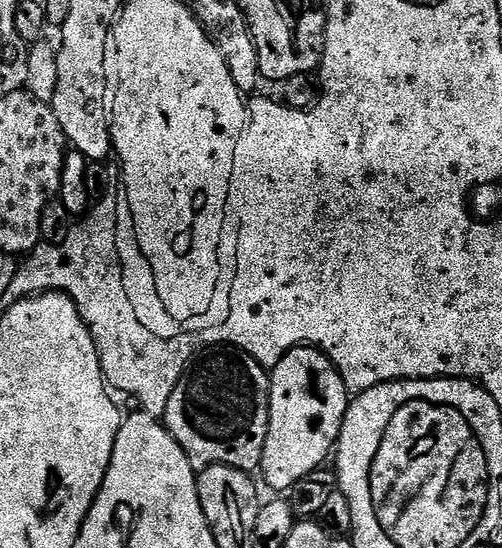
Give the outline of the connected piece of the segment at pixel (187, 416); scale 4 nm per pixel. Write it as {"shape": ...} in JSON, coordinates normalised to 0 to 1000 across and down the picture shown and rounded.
{"shape":[[[426,639],[416,646],[376,666],[335,730],[339,790],[396,849],[450,847],[512,863],[538,776],[538,679],[480,639]]]}

